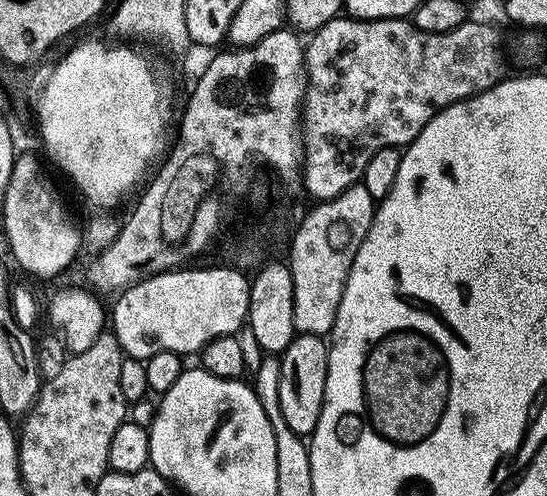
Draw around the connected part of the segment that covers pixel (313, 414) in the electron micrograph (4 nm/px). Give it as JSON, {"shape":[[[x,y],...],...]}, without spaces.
{"shape":[[[307,332],[295,335],[292,343],[280,353],[280,410],[284,413],[284,422],[297,436],[309,438],[320,422],[320,410],[324,406],[324,390],[328,378],[328,358],[330,349],[321,336]]]}

